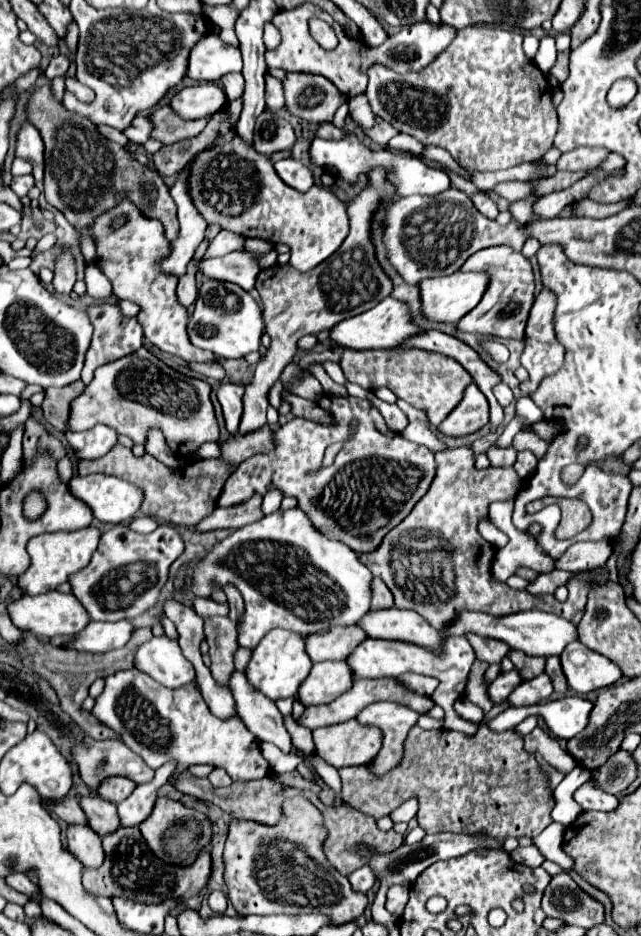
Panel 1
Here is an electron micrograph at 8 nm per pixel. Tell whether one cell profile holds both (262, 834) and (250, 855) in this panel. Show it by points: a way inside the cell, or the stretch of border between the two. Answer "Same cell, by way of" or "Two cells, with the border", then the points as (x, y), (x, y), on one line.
Same cell, by way of (252, 843)

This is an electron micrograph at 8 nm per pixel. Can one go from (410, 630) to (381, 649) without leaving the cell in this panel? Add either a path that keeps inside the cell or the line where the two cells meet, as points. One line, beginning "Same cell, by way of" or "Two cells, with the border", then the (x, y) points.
Two cells, with the border (368, 637), (383, 640), (407, 641), (408, 643), (418, 644), (420, 647), (430, 648), (437, 654), (441, 654), (444, 636)

